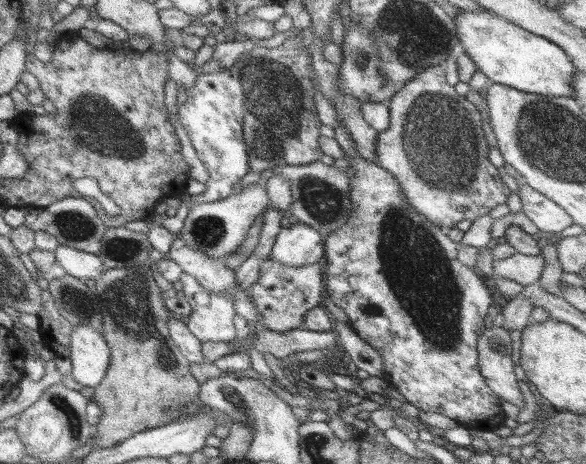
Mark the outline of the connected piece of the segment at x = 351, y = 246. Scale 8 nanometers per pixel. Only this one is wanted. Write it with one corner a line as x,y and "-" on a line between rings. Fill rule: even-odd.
341,121
339,128
335,128
335,139
344,151
344,157
350,161
349,168
354,169
352,177
352,190
350,198
352,199
351,214
347,218
347,224
343,228
333,232
327,240
324,241
324,257
325,257
325,299
332,301
337,307
341,307
345,311
348,321
351,322
351,327
355,329
357,335
369,345
373,347
381,359
383,359
383,369
386,371
386,377
381,377
388,381
389,385
397,389
409,403
415,405
423,411
435,411
450,417
457,421
460,425
468,429
477,429
481,431
495,431
496,428
503,425
506,419
501,408
501,400
497,397
489,386
486,384
485,378
478,369
478,353
477,340
485,330
483,319
487,315
487,309
496,302
497,296
492,291
491,283
484,280
473,270
473,268
465,267
457,260
457,244
449,239
447,232
441,230
433,223
427,222
423,216
417,214
402,197
402,191
398,181
387,170
380,167
374,162
374,158
367,159
363,157
356,148
356,144
352,137
348,134
347,128

